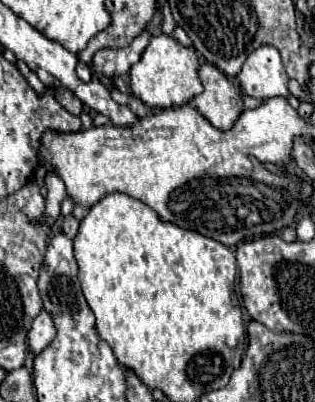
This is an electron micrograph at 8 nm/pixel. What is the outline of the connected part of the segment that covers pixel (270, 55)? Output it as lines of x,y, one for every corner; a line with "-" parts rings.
260,46
256,48
244,62
238,80
244,92
252,98
274,98
274,96
288,96
286,90
286,70
282,66
280,54
274,46

